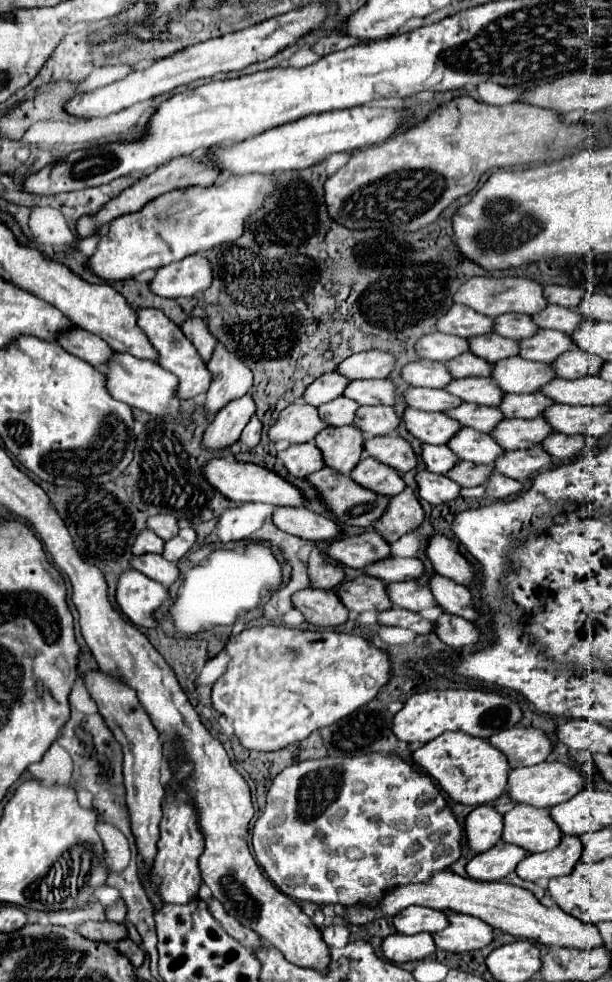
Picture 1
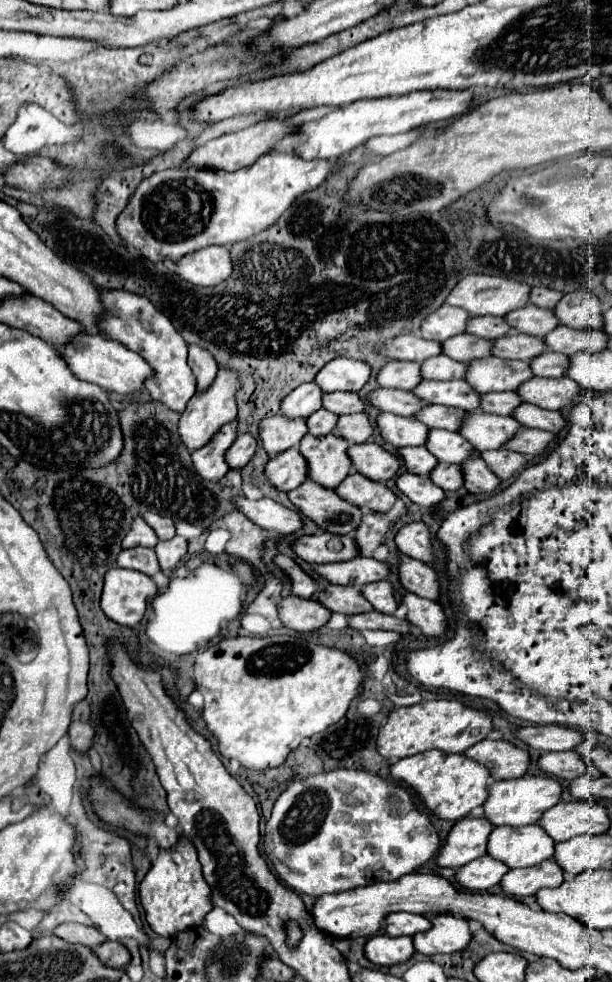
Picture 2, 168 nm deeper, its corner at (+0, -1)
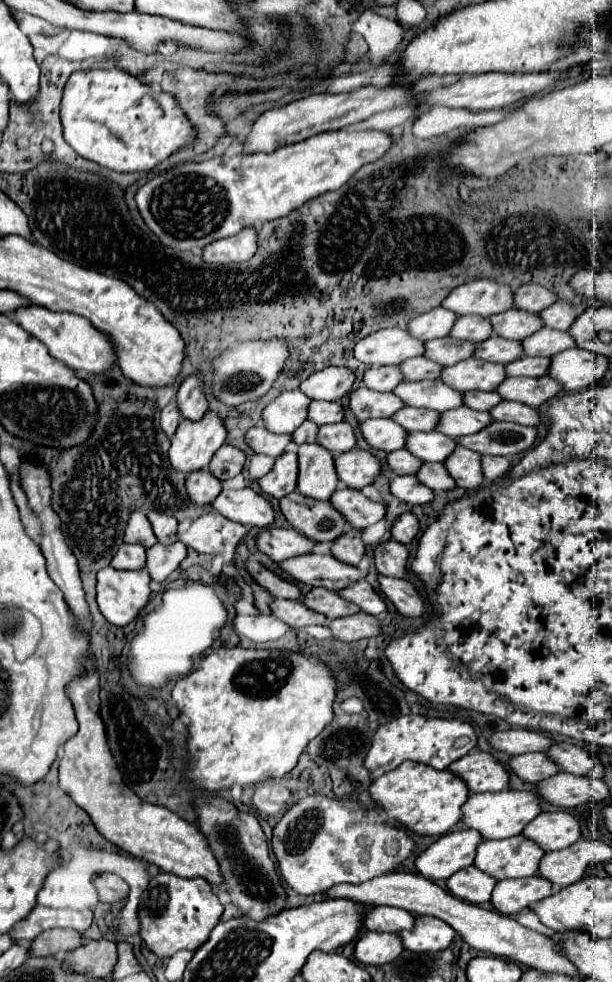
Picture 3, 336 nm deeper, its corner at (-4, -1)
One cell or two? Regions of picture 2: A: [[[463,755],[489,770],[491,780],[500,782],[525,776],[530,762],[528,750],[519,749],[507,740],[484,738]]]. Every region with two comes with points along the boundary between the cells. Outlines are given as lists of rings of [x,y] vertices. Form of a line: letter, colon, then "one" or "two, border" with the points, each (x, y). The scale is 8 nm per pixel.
A: one

